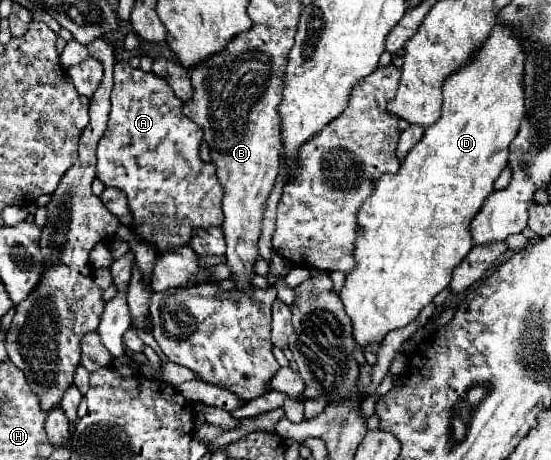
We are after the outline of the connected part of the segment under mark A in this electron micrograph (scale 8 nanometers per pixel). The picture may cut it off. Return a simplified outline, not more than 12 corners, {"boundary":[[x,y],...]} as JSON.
{"boundary":[[114,66],[96,177],[144,243],[220,227],[202,131],[168,83]]}

